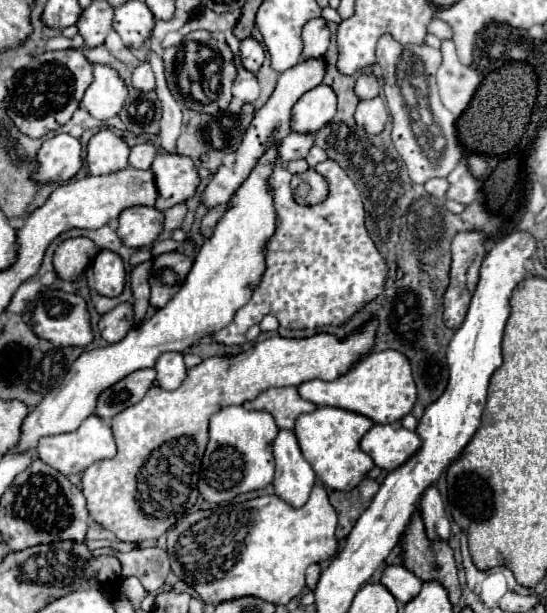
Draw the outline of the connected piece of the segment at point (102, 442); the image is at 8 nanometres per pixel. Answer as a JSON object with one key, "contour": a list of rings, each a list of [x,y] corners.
{"contour":[[[92,414],[74,432],[40,438],[38,456],[40,456],[40,460],[44,460],[48,466],[56,468],[64,476],[72,476],[72,474],[84,472],[90,464],[94,464],[98,460],[114,458],[116,456],[116,444],[114,444],[114,438],[112,438],[110,422],[102,420],[102,418],[96,418],[96,414]]]}

